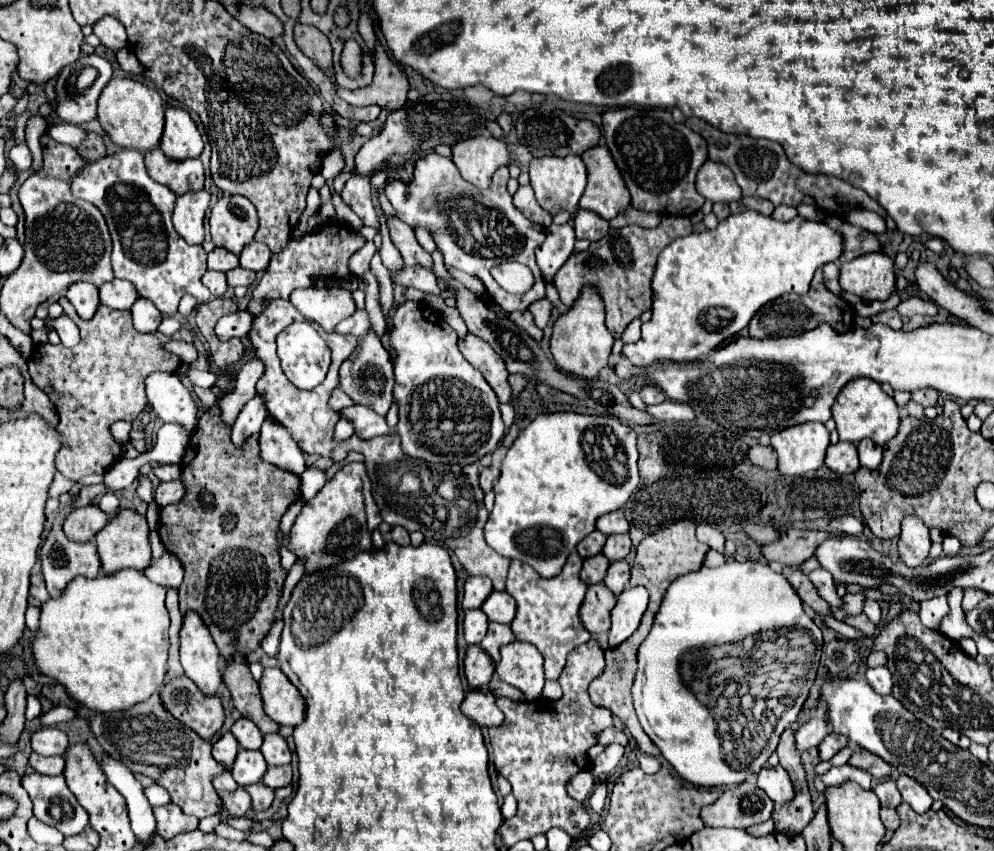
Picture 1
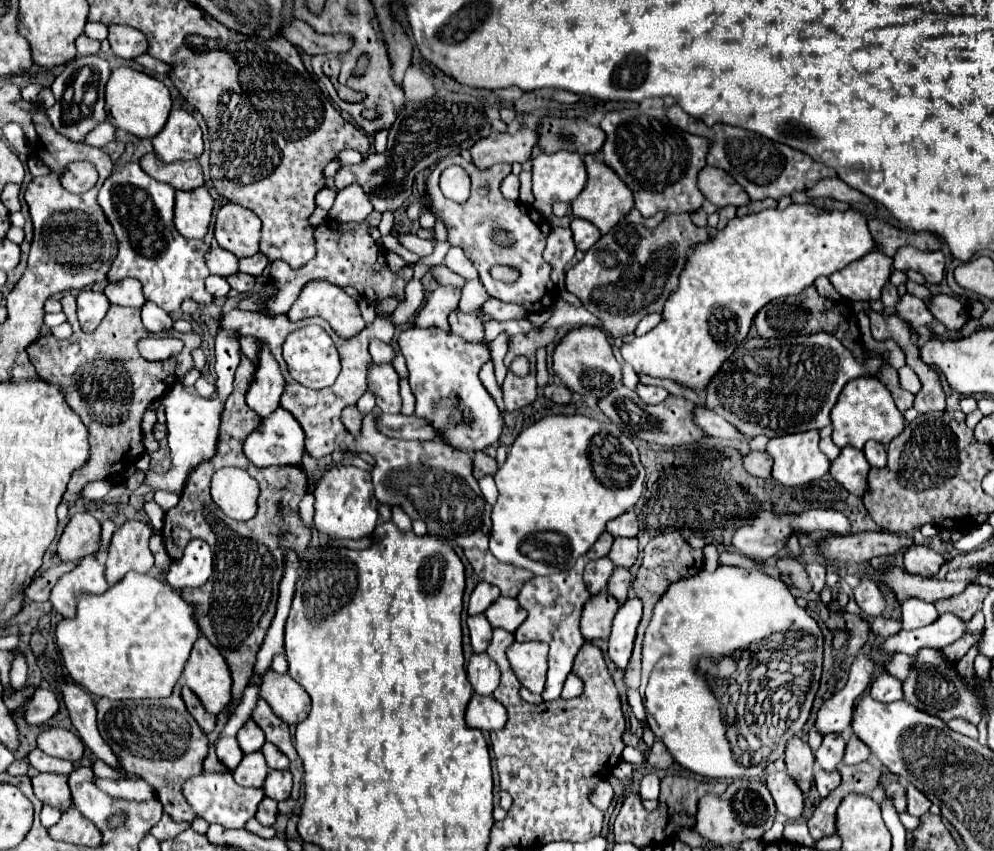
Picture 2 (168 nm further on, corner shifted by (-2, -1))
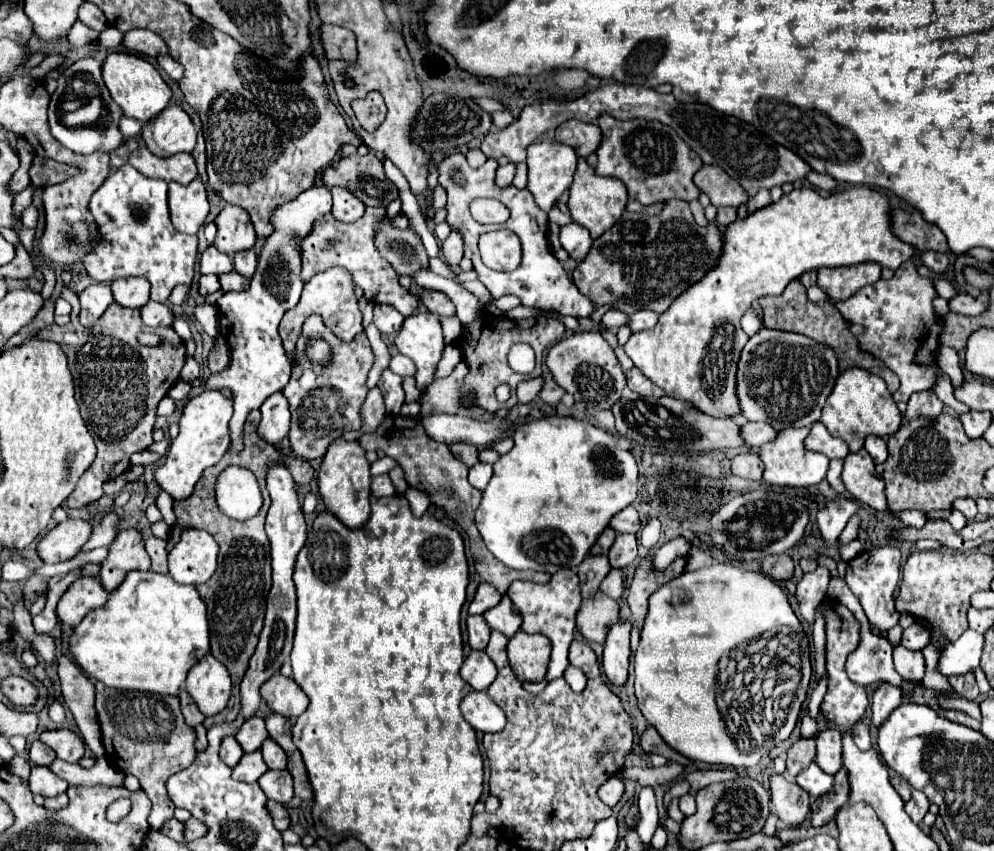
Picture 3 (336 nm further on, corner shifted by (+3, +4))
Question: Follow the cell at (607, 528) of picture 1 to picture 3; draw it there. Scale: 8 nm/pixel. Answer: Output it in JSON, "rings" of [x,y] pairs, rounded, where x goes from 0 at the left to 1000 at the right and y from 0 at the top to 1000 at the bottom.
{"rings":[[[632,595],[626,602],[622,602],[614,611],[614,620],[618,620],[620,625],[636,625],[636,627],[640,627],[644,623],[644,609],[642,609],[640,597]]]}

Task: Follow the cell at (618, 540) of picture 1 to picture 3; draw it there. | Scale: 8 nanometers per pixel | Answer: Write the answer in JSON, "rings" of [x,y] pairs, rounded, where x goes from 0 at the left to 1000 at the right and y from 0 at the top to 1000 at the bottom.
{"rings":[[[622,627],[618,642],[614,644],[614,663],[616,667],[630,667],[642,653],[642,639],[638,627]]]}

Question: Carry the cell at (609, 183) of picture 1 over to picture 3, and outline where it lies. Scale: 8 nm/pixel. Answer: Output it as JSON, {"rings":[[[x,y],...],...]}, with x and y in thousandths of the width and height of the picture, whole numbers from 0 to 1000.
{"rings":[[[588,186],[581,188],[581,197],[579,197],[579,204],[577,204],[577,214],[573,219],[573,235],[571,235],[571,244],[573,244],[573,254],[579,263],[588,266],[596,282],[604,280],[610,270],[614,270],[620,259],[626,254],[628,244],[630,244],[630,235],[632,235],[632,228],[630,228],[630,219],[620,212],[620,209],[606,209],[598,202],[598,197],[594,197],[590,193]]]}

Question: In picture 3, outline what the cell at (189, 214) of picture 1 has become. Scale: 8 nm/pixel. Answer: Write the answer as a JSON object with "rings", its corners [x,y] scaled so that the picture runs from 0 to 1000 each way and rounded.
{"rings":[[[201,209],[183,219],[179,214],[169,216],[169,244],[173,263],[179,273],[197,275],[205,263],[211,240],[207,233],[207,221]]]}

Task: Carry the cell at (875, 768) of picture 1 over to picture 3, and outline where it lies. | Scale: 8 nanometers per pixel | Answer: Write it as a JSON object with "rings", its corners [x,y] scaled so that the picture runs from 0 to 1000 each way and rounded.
{"rings":[[[847,902],[845,907],[841,907],[839,912],[839,926],[835,931],[831,931],[831,935],[825,935],[817,942],[817,971],[829,971],[831,966],[835,966],[841,954],[853,942],[855,938],[855,921],[853,921],[853,910]]]}

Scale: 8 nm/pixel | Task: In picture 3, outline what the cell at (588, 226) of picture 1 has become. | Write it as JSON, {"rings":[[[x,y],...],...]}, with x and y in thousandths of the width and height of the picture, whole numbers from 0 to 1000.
{"rings":[[[575,261],[575,263],[567,266],[567,268],[563,268],[563,287],[571,296],[573,303],[577,303],[579,308],[584,308],[594,296],[596,280],[594,280],[594,275],[592,275],[590,268],[584,268],[581,263]]]}

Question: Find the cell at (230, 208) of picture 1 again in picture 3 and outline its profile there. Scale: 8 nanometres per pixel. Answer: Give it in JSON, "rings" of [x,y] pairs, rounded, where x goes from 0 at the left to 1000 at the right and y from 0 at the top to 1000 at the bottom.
{"rings":[[[229,240],[217,254],[217,266],[219,266],[219,275],[217,275],[215,289],[221,296],[227,296],[229,301],[235,301],[241,294],[256,291],[258,273],[256,273],[252,254],[245,244]]]}

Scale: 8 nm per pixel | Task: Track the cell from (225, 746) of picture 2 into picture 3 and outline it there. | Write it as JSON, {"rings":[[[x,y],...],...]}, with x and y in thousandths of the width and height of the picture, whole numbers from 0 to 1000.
{"rings":[[[227,865],[225,870],[223,870],[223,874],[221,874],[221,891],[223,891],[223,895],[227,898],[227,900],[231,900],[231,902],[235,902],[237,898],[239,898],[239,893],[243,891],[243,879],[241,879],[241,874],[237,872],[237,867],[235,865]]]}

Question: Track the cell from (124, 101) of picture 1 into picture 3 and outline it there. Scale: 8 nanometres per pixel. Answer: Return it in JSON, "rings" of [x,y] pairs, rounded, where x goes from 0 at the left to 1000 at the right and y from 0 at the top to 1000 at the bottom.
{"rings":[[[111,61],[103,75],[103,89],[105,96],[115,115],[115,120],[119,120],[125,129],[127,136],[137,139],[137,141],[153,141],[157,134],[161,134],[167,122],[173,115],[173,106],[171,101],[163,94],[161,85],[147,73],[145,68],[137,66],[137,63],[129,63],[129,61]]]}

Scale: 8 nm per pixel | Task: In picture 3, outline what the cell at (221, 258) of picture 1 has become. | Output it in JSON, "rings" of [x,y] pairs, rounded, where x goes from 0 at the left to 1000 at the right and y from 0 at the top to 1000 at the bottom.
{"rings":[[[209,289],[205,296],[203,296],[203,303],[201,303],[201,320],[203,322],[227,322],[235,317],[233,315],[233,303],[219,296],[215,289]]]}

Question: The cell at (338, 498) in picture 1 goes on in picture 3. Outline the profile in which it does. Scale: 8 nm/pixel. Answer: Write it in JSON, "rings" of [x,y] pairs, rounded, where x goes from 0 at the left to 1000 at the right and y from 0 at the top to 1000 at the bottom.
{"rings":[[[346,515],[336,517],[324,538],[320,573],[328,599],[342,609],[350,620],[364,620],[372,606],[372,564],[372,543],[368,541],[368,529],[362,524],[362,519],[350,519]]]}

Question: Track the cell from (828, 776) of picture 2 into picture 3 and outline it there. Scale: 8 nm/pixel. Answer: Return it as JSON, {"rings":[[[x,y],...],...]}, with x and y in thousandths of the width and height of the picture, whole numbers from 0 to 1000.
{"rings":[[[817,895],[811,905],[807,905],[803,912],[801,912],[801,921],[805,926],[809,926],[817,938],[823,938],[827,933],[831,933],[835,926],[837,926],[837,912],[827,907],[825,900],[821,895]]]}

